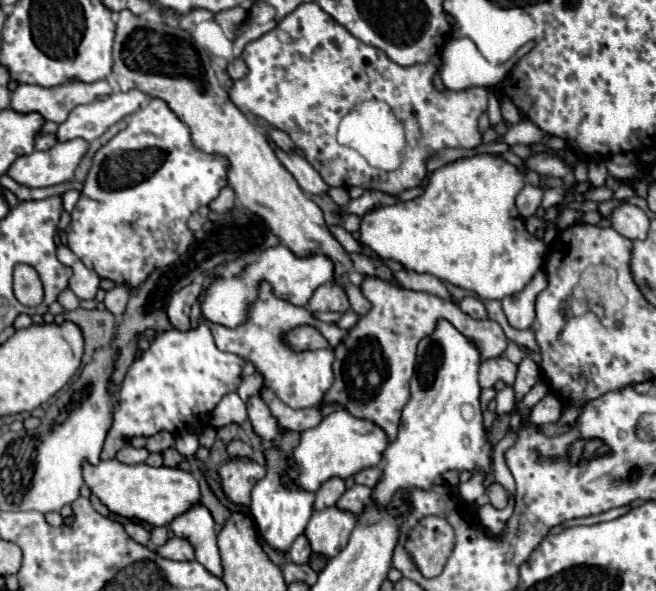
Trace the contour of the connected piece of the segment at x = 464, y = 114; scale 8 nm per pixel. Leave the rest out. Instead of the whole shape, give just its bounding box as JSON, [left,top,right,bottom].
[227,2,487,194]

